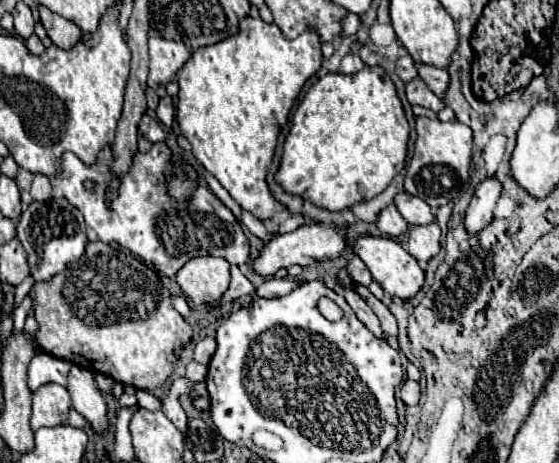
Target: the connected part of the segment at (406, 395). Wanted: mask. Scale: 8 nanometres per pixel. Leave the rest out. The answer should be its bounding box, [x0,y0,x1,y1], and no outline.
[400,380,420,406]

